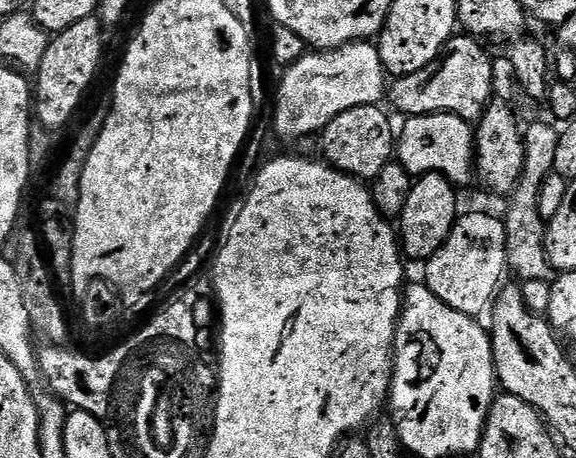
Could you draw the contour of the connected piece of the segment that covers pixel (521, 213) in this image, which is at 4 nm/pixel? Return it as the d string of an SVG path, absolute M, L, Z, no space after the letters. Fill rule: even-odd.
M540 119L531 120L534 122L531 123L530 130L527 128L524 133L524 139L525 139L525 143L526 143L525 171L522 173L521 180L518 181L517 189L515 189L512 194L512 200L514 200L514 209L515 209L514 217L516 220L518 220L518 230L516 230L516 231L513 230L513 233L512 233L512 265L513 265L513 268L515 265L516 268L523 269L524 272L530 273L530 274L526 274L526 275L529 275L531 278L542 279L547 276L546 272L548 272L548 271L551 272L552 266L548 260L548 254L546 251L546 246L544 244L544 238L546 237L547 230L548 230L548 221L547 221L547 218L543 216L543 209L541 208L541 195L542 195L542 189L545 187L546 180L550 178L551 173L555 172L554 164L556 163L556 151L557 151L557 147L558 147L558 139L560 136L560 129L559 129L559 126L556 127L554 125L549 125L549 123L546 121L536 121L536 120L540 120Z

